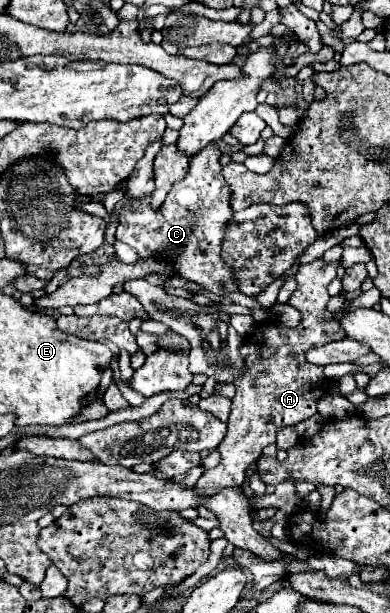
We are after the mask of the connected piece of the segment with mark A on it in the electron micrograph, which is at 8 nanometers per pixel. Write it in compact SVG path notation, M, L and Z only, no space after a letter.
M320 258L310 262L310 264L302 264L298 274L296 274L296 282L298 282L298 288L296 292L290 296L288 304L292 308L296 308L300 314L302 314L302 320L296 328L286 328L282 322L278 320L266 320L266 322L260 322L254 330L252 336L248 336L244 340L244 344L240 346L240 354L244 354L244 374L240 378L236 378L234 386L236 386L236 396L232 398L232 412L230 412L230 420L228 420L228 434L224 438L224 442L218 446L220 454L222 454L222 460L216 468L204 472L198 480L198 490L206 492L206 494L212 494L216 492L218 488L226 488L226 486L240 486L246 478L246 468L256 462L256 458L260 458L262 454L262 448L276 442L276 434L278 430L286 428L286 426L296 426L298 422L318 414L318 400L328 392L328 386L332 384L320 366L312 366L304 354L310 350L310 348L318 348L320 346L320 314L330 314L326 310L326 304L328 304L328 292L326 292L326 286L336 278L336 266L338 262L334 264L324 264Z

